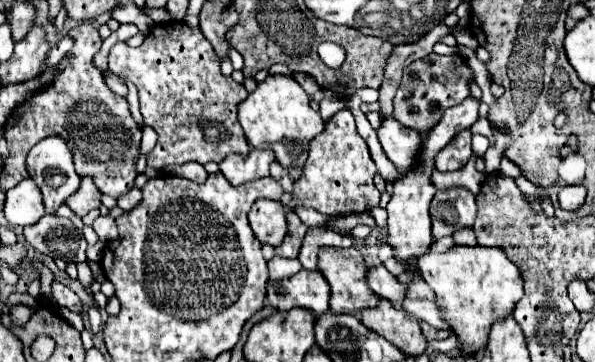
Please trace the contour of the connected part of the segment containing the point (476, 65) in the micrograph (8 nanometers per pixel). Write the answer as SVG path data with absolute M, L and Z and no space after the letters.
M458 45L458 48L461 52L461 55L466 58L469 63L471 69L474 73L474 80L476 84L482 90L482 99L481 101L486 101L488 105L494 105L496 102L496 98L492 97L490 86L492 80L490 75L486 69L486 66L483 62L481 62L475 55L474 51L469 49L466 46Z

